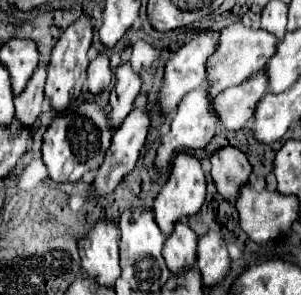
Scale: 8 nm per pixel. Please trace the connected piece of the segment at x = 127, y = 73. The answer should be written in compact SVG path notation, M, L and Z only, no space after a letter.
M121 64L115 70L115 86L109 96L109 106L111 106L109 118L111 118L111 126L115 126L115 130L121 126L121 122L131 112L133 100L139 94L139 88L141 88L139 74L135 74L129 64Z

